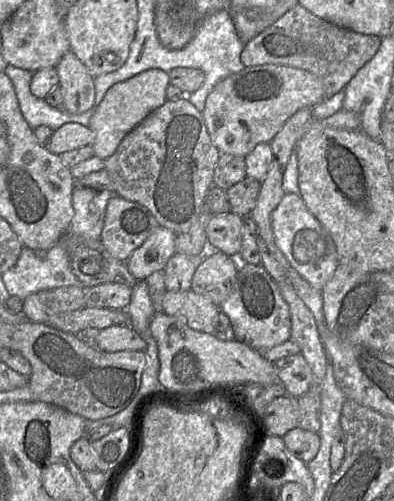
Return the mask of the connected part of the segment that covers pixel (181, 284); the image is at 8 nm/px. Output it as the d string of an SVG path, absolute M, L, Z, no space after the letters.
M175 252L164 268L164 284L167 291L188 291L196 268L204 255L186 255Z

